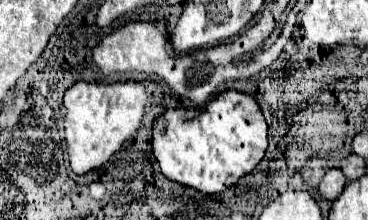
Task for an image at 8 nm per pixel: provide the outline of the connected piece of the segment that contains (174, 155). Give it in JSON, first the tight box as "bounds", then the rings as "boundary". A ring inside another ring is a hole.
{"bounds":[154,90,268,192],"boundary":[[[226,90],[218,94],[204,110],[166,110],[154,126],[154,156],[162,174],[182,186],[222,192],[250,174],[264,158],[268,146],[268,126],[260,106],[248,94]],[[160,120],[166,122],[164,132]]]}

